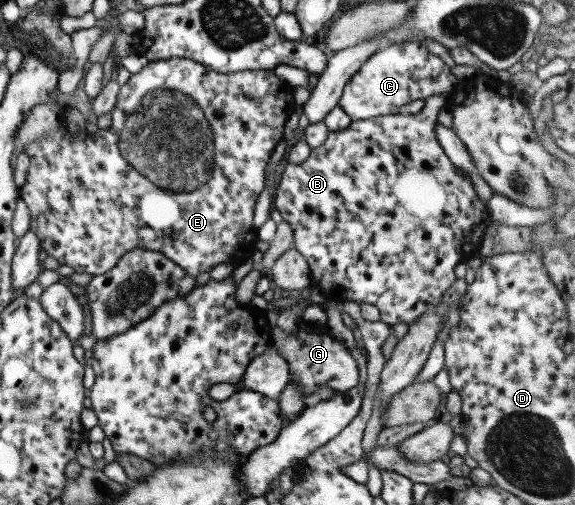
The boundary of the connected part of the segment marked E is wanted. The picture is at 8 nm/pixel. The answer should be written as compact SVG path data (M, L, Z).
M172 57L148 61L128 81L119 86L117 100L111 111L110 127L97 129L93 135L70 134L66 127L61 126L58 134L48 133L39 142L25 147L24 154L29 160L26 180L19 188L19 200L24 201L30 214L30 230L40 239L40 250L43 256L55 258L60 265L72 267L72 270L96 276L110 270L124 252L134 248L159 252L179 266L186 273L195 277L200 272L209 271L216 264L227 262L236 267L250 258L257 241L252 225L254 202L264 184L264 168L269 161L272 150L284 136L284 124L297 108L293 102L294 88L283 82L270 69L216 72L202 63L189 58Z

